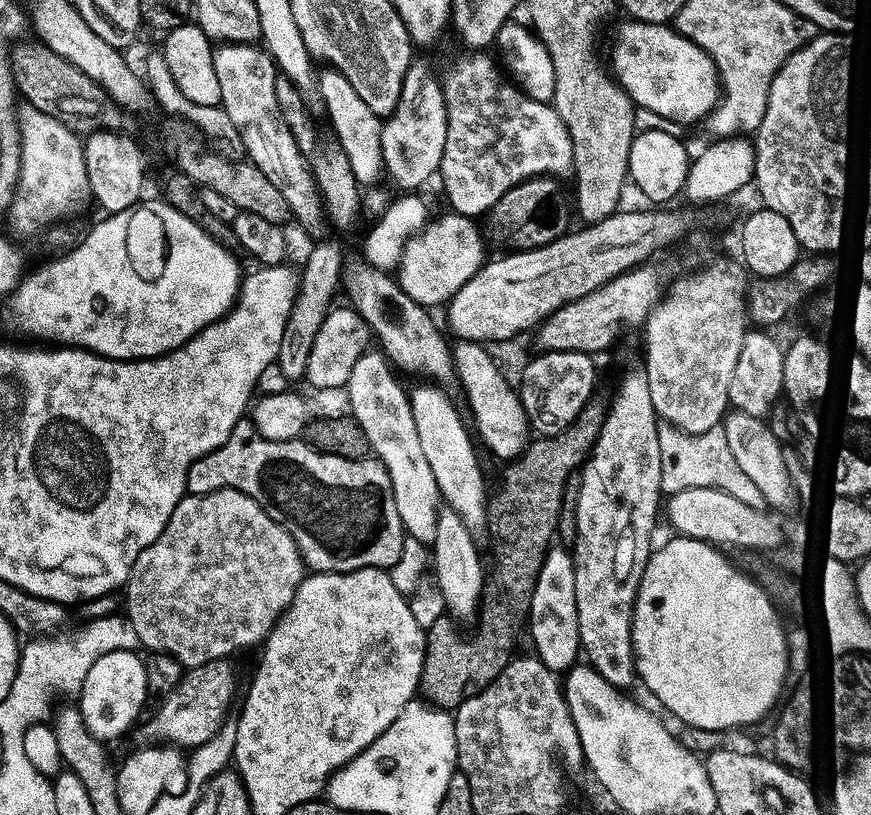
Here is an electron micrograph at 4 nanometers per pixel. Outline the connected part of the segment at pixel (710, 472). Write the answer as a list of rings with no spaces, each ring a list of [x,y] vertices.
[[[662,424],[657,427],[657,450],[660,460],[660,484],[667,495],[690,489],[720,489],[752,509],[762,510],[767,507],[762,492],[748,475],[738,468],[719,431],[709,430],[701,435],[687,435]]]

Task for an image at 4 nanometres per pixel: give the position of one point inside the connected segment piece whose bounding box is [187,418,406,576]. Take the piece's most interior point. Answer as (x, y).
(341, 513)

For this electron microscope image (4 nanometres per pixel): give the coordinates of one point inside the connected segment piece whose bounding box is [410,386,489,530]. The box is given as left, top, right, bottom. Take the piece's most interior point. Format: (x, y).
(446, 442)

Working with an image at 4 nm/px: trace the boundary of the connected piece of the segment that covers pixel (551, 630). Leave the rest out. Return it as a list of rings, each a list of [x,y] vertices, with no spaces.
[[[557,547],[543,557],[527,604],[529,603],[528,628],[532,631],[532,644],[536,647],[535,655],[549,672],[562,674],[579,661],[576,659],[581,659],[582,649],[576,606],[576,565],[573,557],[563,552],[565,551],[563,547]]]

